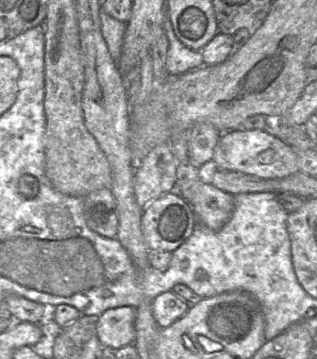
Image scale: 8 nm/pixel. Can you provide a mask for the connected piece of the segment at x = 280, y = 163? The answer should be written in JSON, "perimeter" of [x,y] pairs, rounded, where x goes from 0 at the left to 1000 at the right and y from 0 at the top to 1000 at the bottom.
{"perimeter":[[[748,357],[700,370],[675,421],[669,457],[691,474],[744,476],[820,496],[896,496],[943,479],[931,418],[845,359]]]}

